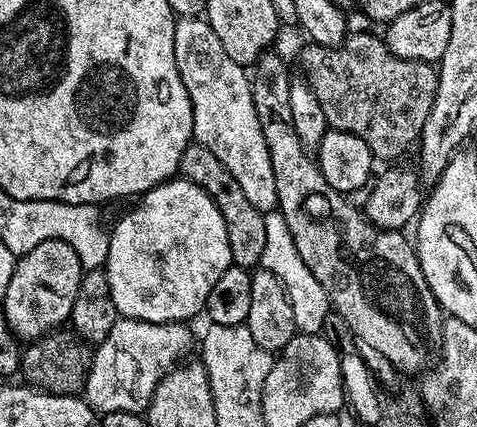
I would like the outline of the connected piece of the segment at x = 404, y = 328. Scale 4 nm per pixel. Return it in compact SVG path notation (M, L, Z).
M267 52L258 57L257 62L252 66L252 104L256 106L256 120L260 120L262 132L264 134L264 144L268 144L268 152L272 158L272 172L276 175L276 196L278 197L277 213L284 216L284 220L288 224L288 232L292 232L292 240L296 244L296 252L300 252L300 260L304 260L304 264L308 264L308 268L312 272L312 276L316 276L316 280L320 280L320 284L326 289L326 294L330 298L330 304L335 315L346 321L347 326L354 332L355 336L363 342L370 350L375 350L382 358L387 358L392 365L398 370L403 370L406 374L414 374L425 371L428 363L431 361L430 353L439 349L442 340L442 320L444 311L439 306L438 301L432 296L432 288L428 288L428 282L424 280L424 272L420 268L417 249L405 237L407 236L400 230L381 230L376 228L366 219L365 213L359 207L354 206L347 195L340 193L336 188L332 188L328 184L328 180L324 180L324 176L318 170L317 161L308 153L305 146L300 144L300 138L296 136L292 120L292 104L288 100L290 95L290 83L292 75L286 71L286 62L280 55L275 52Z

